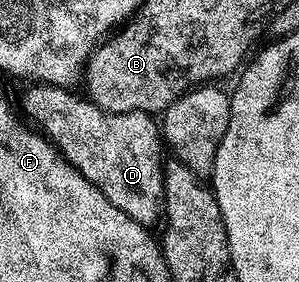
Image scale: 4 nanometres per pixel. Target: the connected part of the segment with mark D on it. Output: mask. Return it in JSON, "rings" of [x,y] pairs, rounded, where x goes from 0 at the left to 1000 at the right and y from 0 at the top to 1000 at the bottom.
{"rings":[[[114,301],[97,316],[84,404],[117,422],[110,433],[197,543],[388,741],[428,755],[478,805],[512,809],[512,791],[548,762],[548,496],[518,411],[482,394],[361,401],[298,348],[247,337],[261,330],[214,309]]]}

